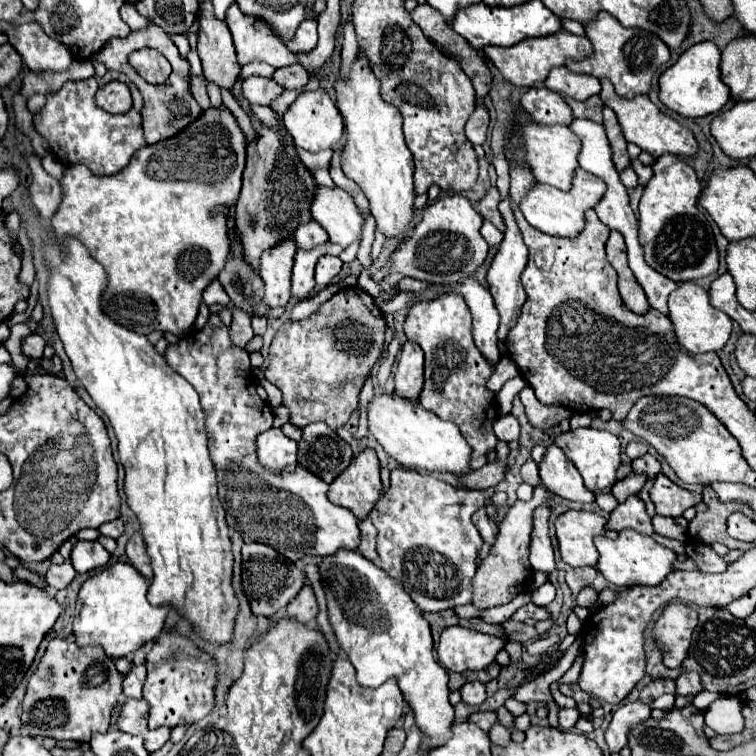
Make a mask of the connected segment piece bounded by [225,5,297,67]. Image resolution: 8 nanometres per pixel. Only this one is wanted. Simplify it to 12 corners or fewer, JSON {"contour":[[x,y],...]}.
{"contour":[[227,9],[237,61],[297,61],[263,21]]}

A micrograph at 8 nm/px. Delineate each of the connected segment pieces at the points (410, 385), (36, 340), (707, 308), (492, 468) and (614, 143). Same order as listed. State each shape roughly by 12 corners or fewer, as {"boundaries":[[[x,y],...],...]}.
{"boundaries":[[[403,343],[395,395],[415,401],[423,389],[423,349]],[[33,333],[21,341],[23,353],[39,359],[45,339]],[[681,283],[669,295],[677,341],[691,353],[719,351],[731,319],[709,291]],[[497,443],[497,459],[463,477],[469,489],[489,489],[505,479],[509,445]],[[603,107],[603,127],[617,171],[631,163],[613,109]]]}

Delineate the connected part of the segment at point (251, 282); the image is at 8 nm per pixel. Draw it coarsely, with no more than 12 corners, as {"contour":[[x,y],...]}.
{"contour":[[241,245],[219,281],[235,307],[265,315],[263,281],[245,263]]}

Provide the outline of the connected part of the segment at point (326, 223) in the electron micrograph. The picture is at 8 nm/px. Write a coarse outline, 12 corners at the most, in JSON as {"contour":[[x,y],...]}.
{"contour":[[319,187],[311,215],[343,249],[363,215],[343,189]]}

